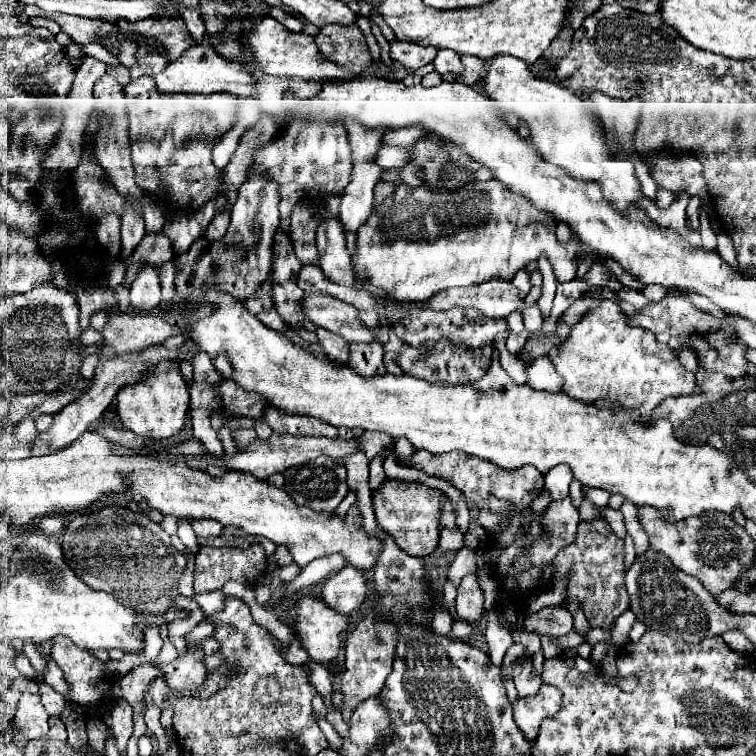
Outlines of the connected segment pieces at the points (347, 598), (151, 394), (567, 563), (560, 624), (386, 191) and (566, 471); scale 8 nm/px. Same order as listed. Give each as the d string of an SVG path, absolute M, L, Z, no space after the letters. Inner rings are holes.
M344 566L324 584L322 596L332 610L340 614L354 614L368 596L368 580L358 568Z
M160 362L156 372L146 382L136 386L124 386L116 396L118 416L124 422L124 426L152 440L162 440L178 434L188 420L188 404L188 386L176 362Z
M598 518L594 522L582 522L576 540L558 552L554 566L554 580L572 570L568 598L580 602L592 628L608 628L624 610L628 610L628 594L624 588L624 542L610 530L606 520Z
M548 606L528 616L524 620L524 628L558 638L566 636L573 629L573 617L565 606Z
M378 182L376 186L374 186L374 206L378 208L388 196L392 196L392 192L396 190L396 186L394 184L388 184L388 182Z
M560 464L556 468L552 468L548 474L544 474L544 488L552 494L554 500L562 500L564 496L568 496L568 488L570 482L574 480L572 470L566 464Z

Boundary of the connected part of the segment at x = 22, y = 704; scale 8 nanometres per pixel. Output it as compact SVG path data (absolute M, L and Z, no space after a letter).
M22 694L16 712L16 728L28 738L40 738L48 732L48 714L38 694Z

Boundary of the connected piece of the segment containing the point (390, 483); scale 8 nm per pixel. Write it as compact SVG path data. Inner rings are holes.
M386 480L384 486L374 492L374 514L378 526L394 538L394 542L412 556L428 556L436 550L440 538L440 508L442 508L442 494L434 488L420 484L420 482L400 482L400 480Z

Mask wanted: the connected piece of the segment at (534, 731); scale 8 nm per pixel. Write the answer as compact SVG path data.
M542 684L536 696L518 698L512 704L514 720L528 740L536 740L542 720L554 716L560 710L560 706L562 706L560 690L554 686Z

